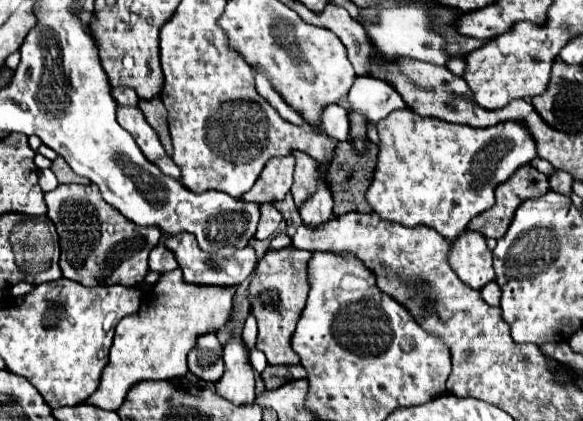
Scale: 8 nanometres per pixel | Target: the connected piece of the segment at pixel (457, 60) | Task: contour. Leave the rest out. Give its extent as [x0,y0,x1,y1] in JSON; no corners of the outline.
[446,55,466,77]

